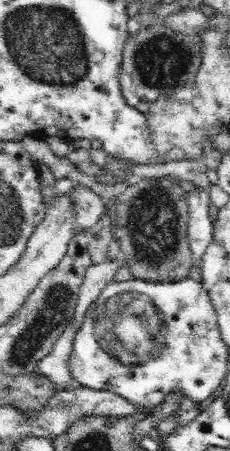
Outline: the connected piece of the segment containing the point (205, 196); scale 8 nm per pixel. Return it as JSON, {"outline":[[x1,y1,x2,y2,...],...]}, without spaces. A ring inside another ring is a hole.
{"outline":[[196,187,189,195,189,220,187,240,193,259,202,260,207,247,213,241,214,221,209,216,209,208,212,206,210,190]]}

